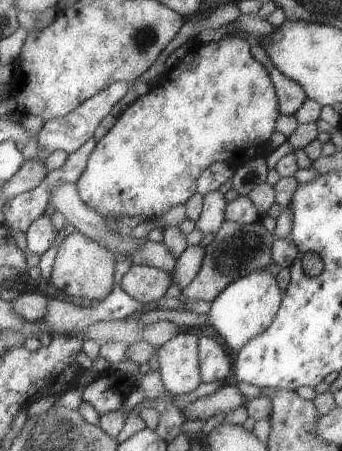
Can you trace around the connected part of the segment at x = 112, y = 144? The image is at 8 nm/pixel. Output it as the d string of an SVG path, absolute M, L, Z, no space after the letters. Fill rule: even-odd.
M224 36L205 45L197 43L192 51L185 54L182 61L177 63L177 66L166 71L164 76L153 83L146 93L136 96L134 101L115 119L115 123L106 134L95 143L92 151L88 154L84 169L80 172L77 180L73 182L80 201L96 213L108 218L128 215L128 217L141 217L144 221L152 221L159 218L162 213L166 213L170 207L184 205L193 192L196 192L195 183L199 173L211 163L227 162L236 166L243 161L255 158L257 155L265 155L267 141L270 139L270 135L274 133L274 121L280 113L273 81L264 67L250 55L250 43L250 41L238 36Z

